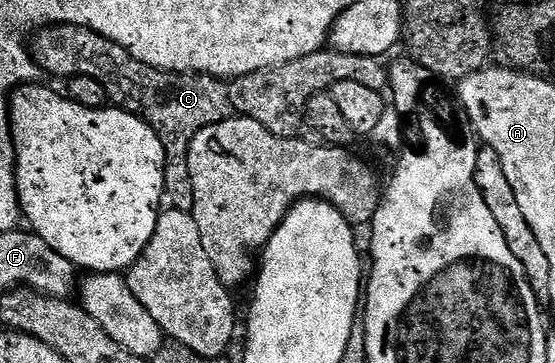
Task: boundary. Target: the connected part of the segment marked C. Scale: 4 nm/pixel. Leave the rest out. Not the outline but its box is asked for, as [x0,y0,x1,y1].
[28,25,388,213]

